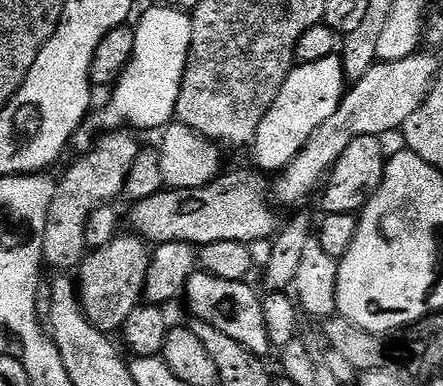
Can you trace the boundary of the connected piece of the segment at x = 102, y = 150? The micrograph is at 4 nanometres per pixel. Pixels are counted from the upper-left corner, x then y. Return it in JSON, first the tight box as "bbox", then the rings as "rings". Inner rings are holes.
{"bbox":[41,131,143,271],"rings":[[[129,131],[102,132],[94,140],[93,148],[84,150],[78,156],[81,158],[62,177],[59,177],[57,190],[51,199],[51,207],[47,211],[47,227],[43,227],[43,255],[41,260],[48,268],[50,265],[51,268],[57,269],[53,271],[73,271],[85,260],[87,256],[85,228],[91,211],[95,211],[99,206],[106,203],[116,202],[118,200],[116,197],[122,196],[125,175],[129,172],[129,167],[134,159],[137,158],[137,154],[142,152],[143,145],[140,145],[132,136],[136,137]]]}

